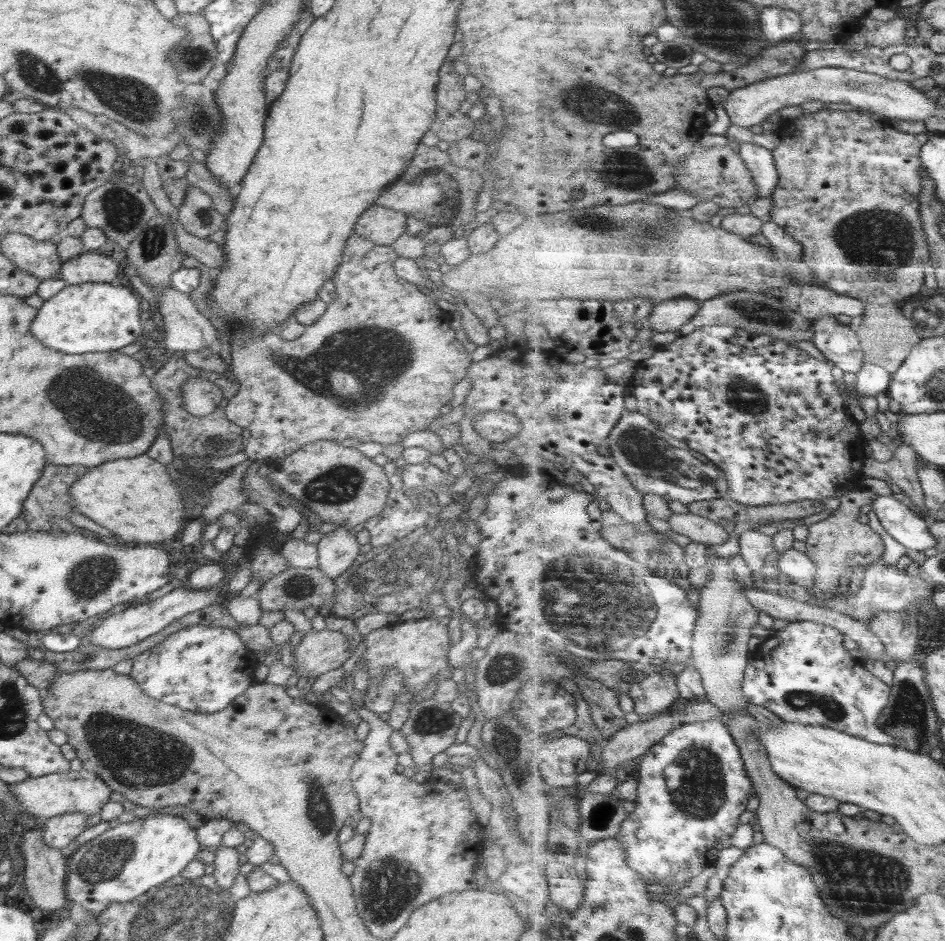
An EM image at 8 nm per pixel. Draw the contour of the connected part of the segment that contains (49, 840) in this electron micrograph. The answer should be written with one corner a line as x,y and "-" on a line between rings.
67,813
46,820
41,824
44,844
48,848
66,848
86,829
87,818
81,813

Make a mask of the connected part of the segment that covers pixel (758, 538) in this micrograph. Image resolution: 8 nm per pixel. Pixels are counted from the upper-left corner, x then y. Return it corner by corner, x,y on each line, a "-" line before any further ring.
756,529
744,532
740,537
740,545
742,556
755,572
766,566
766,558
776,550
774,536
768,536

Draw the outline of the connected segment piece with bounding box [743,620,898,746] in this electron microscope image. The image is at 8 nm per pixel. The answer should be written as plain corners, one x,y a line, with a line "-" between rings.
805,620
805,621
794,621
790,627
782,630
776,631
771,636
769,636
764,644
764,651
762,652
762,658
754,659
749,664
749,668
745,673
745,684
743,685
743,692
745,696
754,705
760,705
770,710
772,713
776,712
776,715
780,716
782,719
788,722
798,722
804,724
813,725
824,725
825,727
840,729
844,732
849,732
853,736
858,736
859,738
871,741
875,744
892,744
898,746
897,739
886,734
880,726
878,726
878,720
880,716
884,713
884,710
890,705
890,700
892,697
893,687
888,686
884,680
880,680
878,676
874,676
870,670
866,670
863,661
854,657
848,648
844,646
846,644
846,633
842,632
839,628
834,627
834,625
822,624
818,621

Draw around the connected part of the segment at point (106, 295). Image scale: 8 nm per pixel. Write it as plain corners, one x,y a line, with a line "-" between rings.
84,282
82,284
67,285
57,292
50,300
37,310
30,326
30,333
37,342
44,346
64,352
64,354
86,354
86,352
117,351
139,339
143,334
143,322
140,312
145,307
140,297
131,288
121,282

